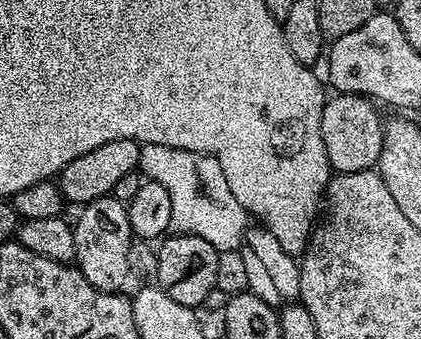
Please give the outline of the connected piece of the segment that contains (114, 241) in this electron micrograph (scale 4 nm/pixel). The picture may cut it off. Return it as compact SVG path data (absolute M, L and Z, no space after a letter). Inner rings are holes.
M112 194L82 205L78 212L79 217L73 220L74 263L81 275L97 290L122 293L131 276L133 243L126 203Z

